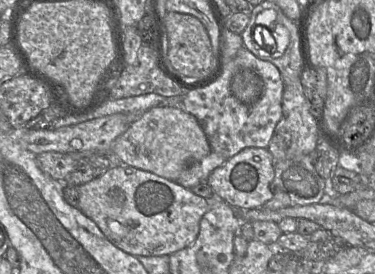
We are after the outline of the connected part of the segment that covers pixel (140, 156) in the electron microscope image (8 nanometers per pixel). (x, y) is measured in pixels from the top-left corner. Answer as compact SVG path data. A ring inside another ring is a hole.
M156 106L144 112L120 135L106 153L110 160L120 159L131 167L150 171L177 181L181 172L192 162L211 152L208 139L197 119L179 107Z

